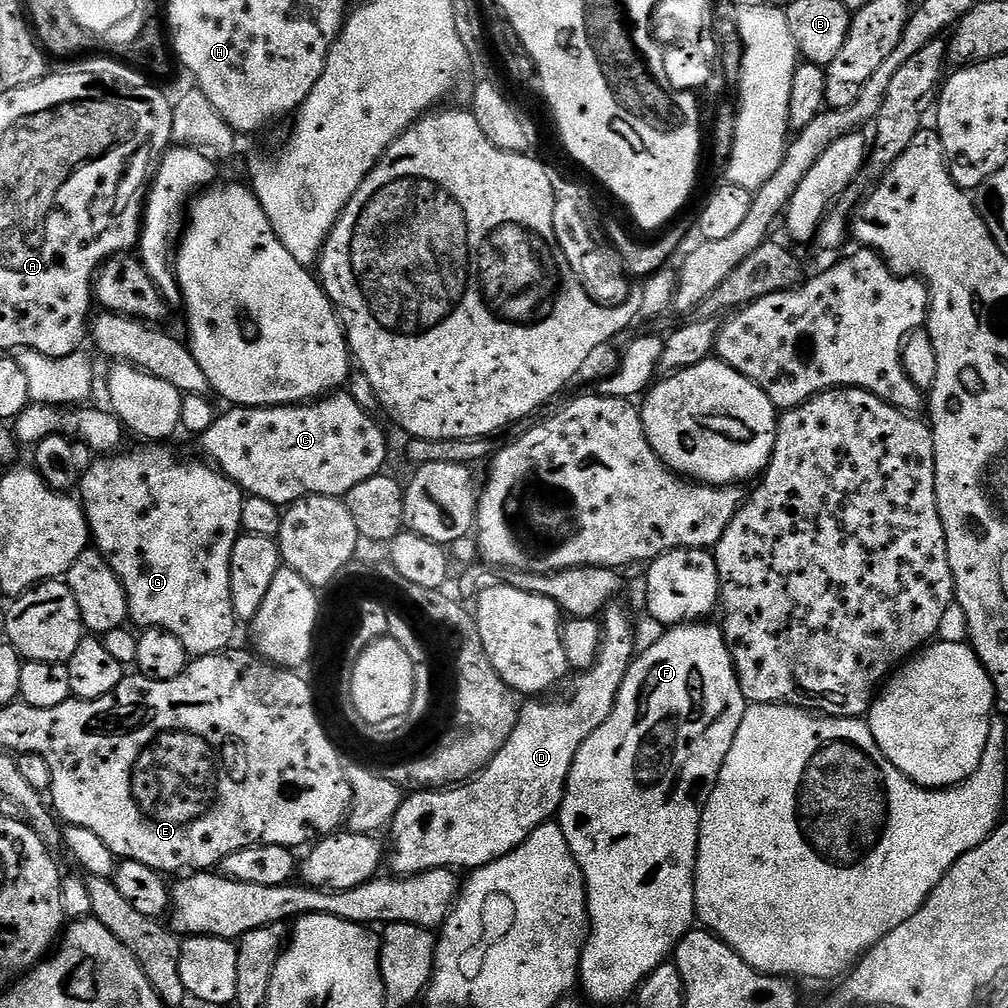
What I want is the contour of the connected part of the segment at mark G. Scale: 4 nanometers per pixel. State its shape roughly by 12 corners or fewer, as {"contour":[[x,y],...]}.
{"contour":[[168,446],[82,473],[128,618],[229,647],[246,499]]}

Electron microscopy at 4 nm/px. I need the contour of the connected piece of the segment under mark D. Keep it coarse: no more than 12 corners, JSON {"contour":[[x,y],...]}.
{"contour":[[626,609],[481,772],[403,797],[396,876],[481,868],[559,813],[638,652]]}

